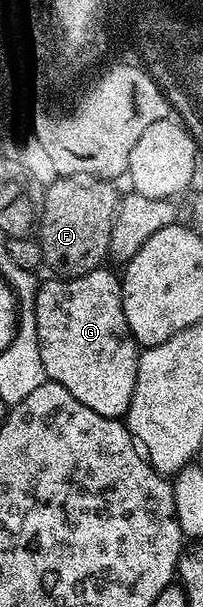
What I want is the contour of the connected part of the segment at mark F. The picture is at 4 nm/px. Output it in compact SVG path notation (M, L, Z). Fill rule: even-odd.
M92 178L90 181L81 179L75 183L58 183L51 185L43 194L44 205L38 212L37 242L45 267L56 276L66 280L76 279L90 271L100 270L104 266L103 259L108 258L109 233L113 229L115 210L119 208L120 192L115 192L116 184L106 179Z

